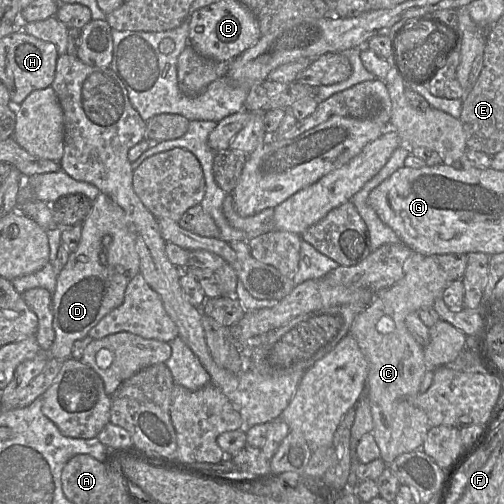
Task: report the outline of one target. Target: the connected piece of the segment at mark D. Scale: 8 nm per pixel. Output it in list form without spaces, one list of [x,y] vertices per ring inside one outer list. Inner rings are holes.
[[[100,193],[82,223],[82,236],[77,249],[70,253],[67,263],[57,276],[52,294],[55,339],[48,351],[50,357],[59,360],[71,357],[74,342],[86,337],[105,315],[123,303],[128,283],[140,273],[135,240],[132,224],[124,210],[109,196]],[[105,235],[112,236],[106,248],[102,245]]]

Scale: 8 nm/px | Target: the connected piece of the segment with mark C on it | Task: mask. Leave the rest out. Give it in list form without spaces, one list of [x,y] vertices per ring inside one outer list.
[[[412,253],[403,264],[403,277],[392,286],[376,292],[374,299],[354,318],[350,326],[349,334],[354,337],[368,362],[365,396],[373,418],[371,433],[380,449],[380,458],[387,465],[402,454],[421,449],[430,429],[426,413],[413,405],[413,399],[419,394],[422,379],[429,367],[424,360],[423,347],[406,327],[405,317],[423,307],[433,307],[450,282],[434,256]]]

